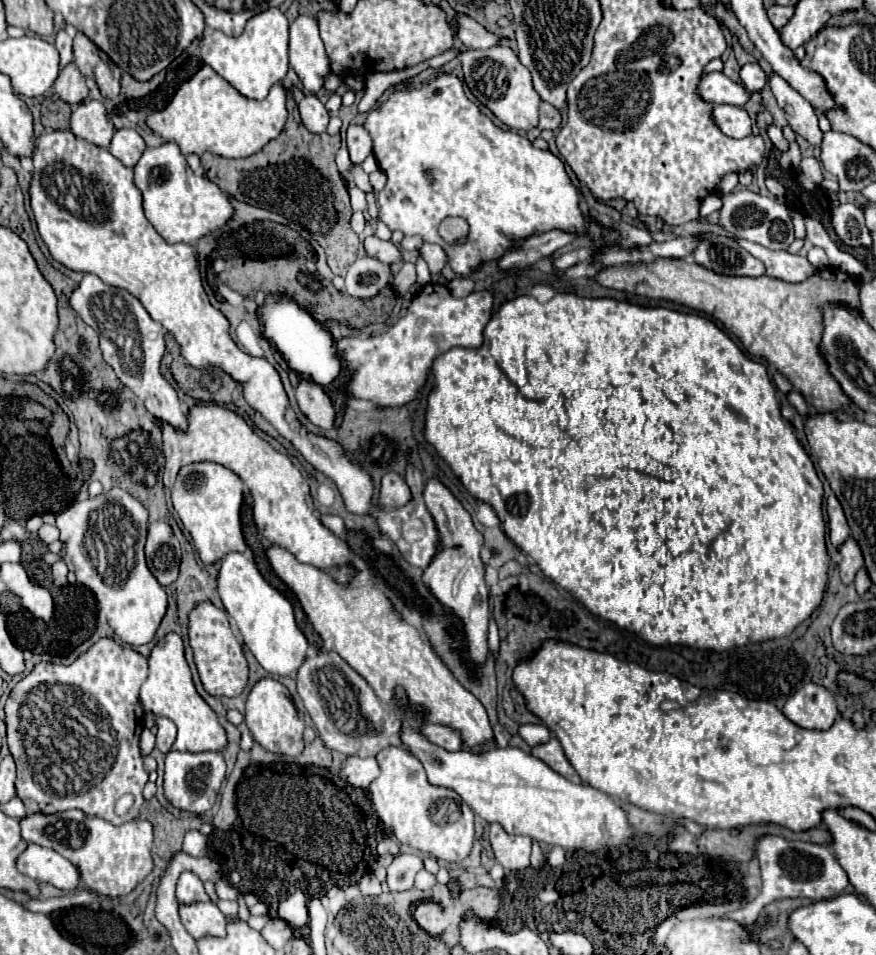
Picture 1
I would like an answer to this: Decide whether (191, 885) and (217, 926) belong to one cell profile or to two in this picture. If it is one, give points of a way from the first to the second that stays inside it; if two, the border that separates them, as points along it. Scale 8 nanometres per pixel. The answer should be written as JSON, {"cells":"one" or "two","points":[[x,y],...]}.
{"cells":"two","points":[[179,907],[182,907],[183,905],[192,905],[211,901]]}

